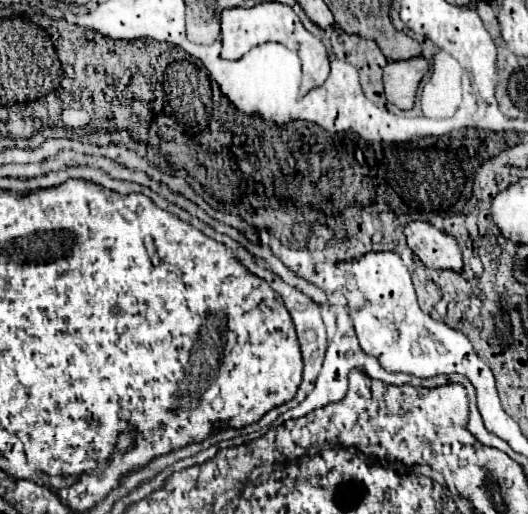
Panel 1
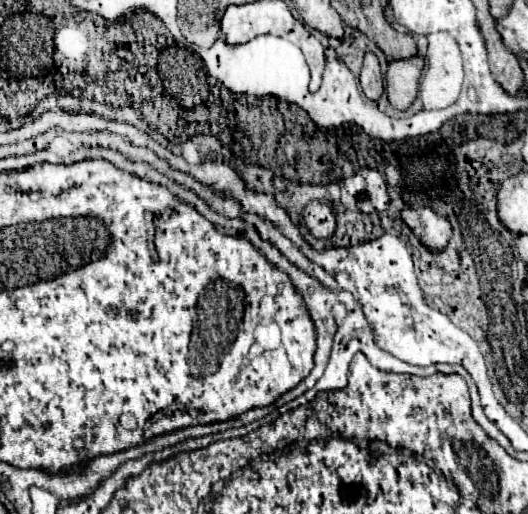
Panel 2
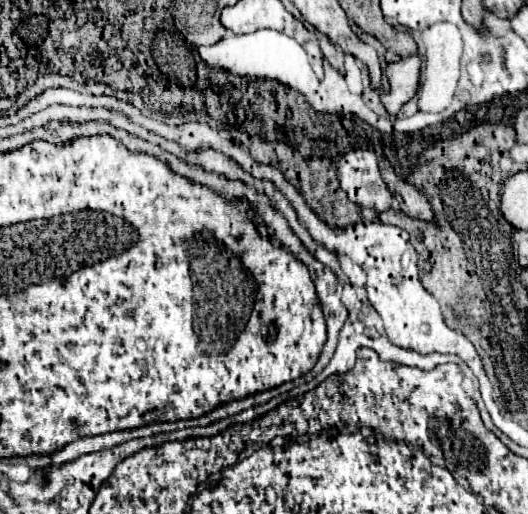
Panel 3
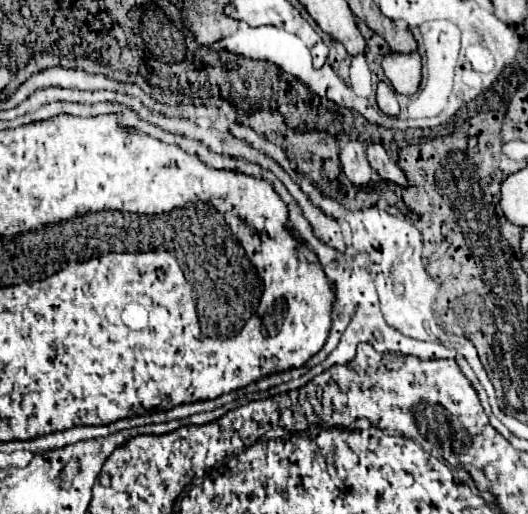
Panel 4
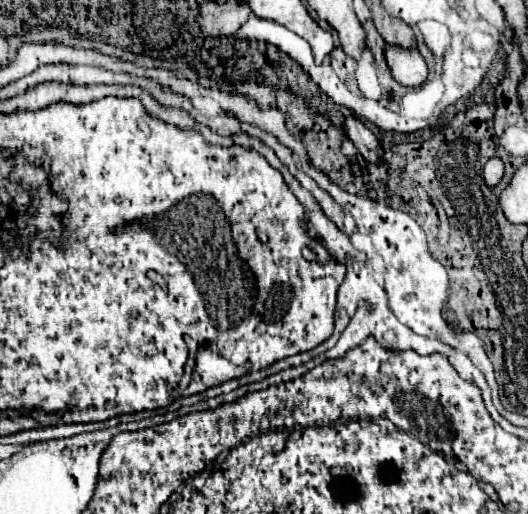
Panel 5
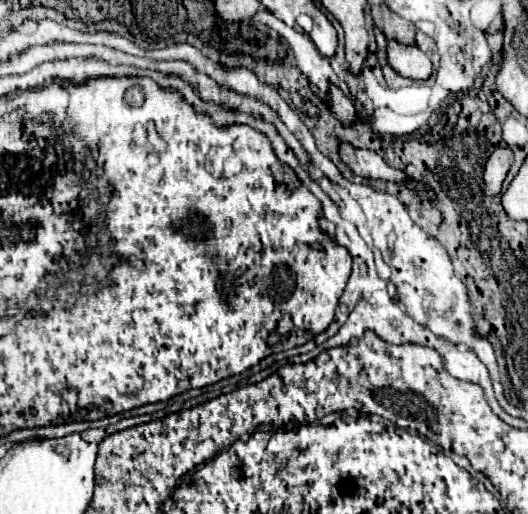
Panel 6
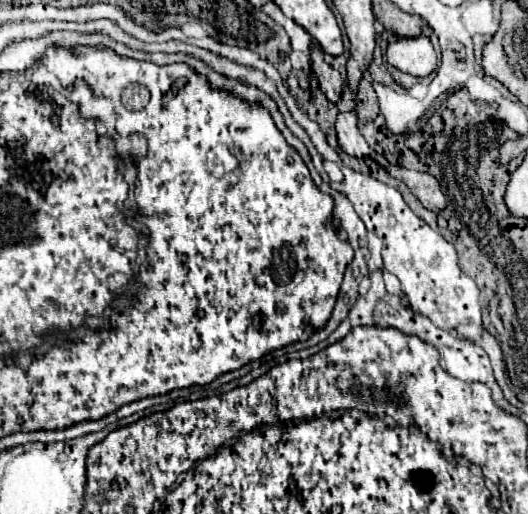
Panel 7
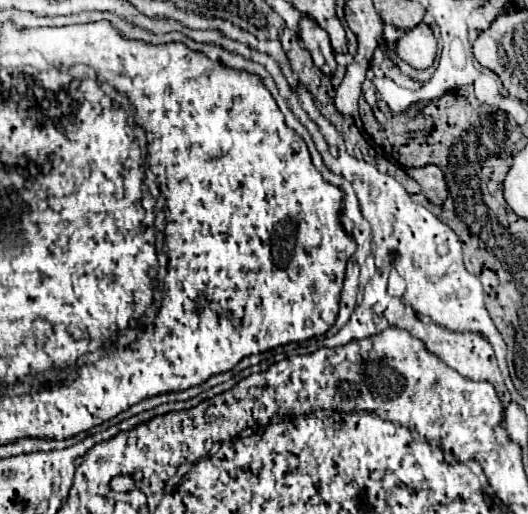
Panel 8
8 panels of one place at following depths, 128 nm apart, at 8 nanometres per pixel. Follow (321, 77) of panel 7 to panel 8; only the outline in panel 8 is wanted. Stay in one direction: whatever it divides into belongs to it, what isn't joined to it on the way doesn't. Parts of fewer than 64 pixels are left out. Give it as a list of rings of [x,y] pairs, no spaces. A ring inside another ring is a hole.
[[[302,16],[302,20],[300,20],[300,40],[302,40],[302,46],[312,54],[314,64],[328,78],[332,78],[334,72],[336,72],[336,60],[334,60],[334,50],[330,46],[330,38],[308,16]]]

